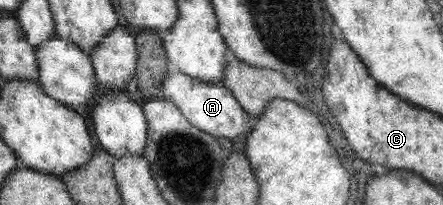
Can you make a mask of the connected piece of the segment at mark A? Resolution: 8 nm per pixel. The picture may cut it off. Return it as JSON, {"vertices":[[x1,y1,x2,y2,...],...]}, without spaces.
{"vertices":[[176,70,168,71,162,82,161,92,164,98,174,102,183,117,197,129,203,130,203,133,208,133,213,138,232,140,239,135,245,136,250,131,253,120,238,104,234,94,221,83,201,82]]}

